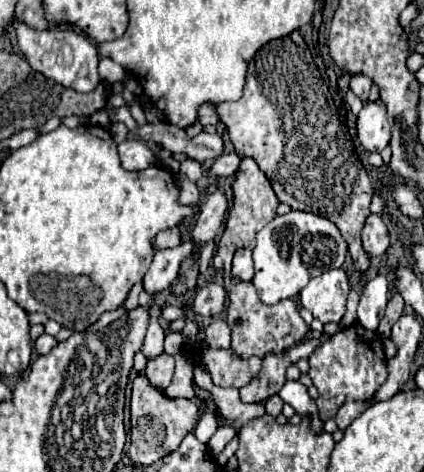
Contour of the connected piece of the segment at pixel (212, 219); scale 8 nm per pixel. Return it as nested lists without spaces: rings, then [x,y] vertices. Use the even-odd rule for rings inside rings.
[[[217,189],[213,195],[209,195],[209,199],[205,201],[199,217],[197,217],[197,223],[195,223],[195,229],[191,233],[191,239],[195,243],[207,243],[209,239],[215,237],[217,229],[221,227],[223,223],[223,217],[227,213],[227,195],[225,191]]]

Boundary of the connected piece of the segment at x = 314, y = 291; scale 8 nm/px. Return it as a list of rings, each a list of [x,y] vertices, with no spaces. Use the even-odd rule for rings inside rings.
[[[329,269],[319,277],[313,277],[299,293],[301,305],[313,313],[321,323],[335,321],[345,313],[345,299],[349,293],[349,281],[343,269]]]

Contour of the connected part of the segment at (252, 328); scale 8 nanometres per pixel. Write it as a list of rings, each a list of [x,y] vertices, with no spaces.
[[[241,281],[235,283],[229,291],[227,323],[233,333],[231,349],[235,349],[239,357],[253,357],[253,355],[265,357],[269,351],[287,351],[289,347],[297,345],[303,339],[303,335],[309,331],[293,299],[283,299],[275,305],[265,305],[257,297],[253,283],[241,283]]]

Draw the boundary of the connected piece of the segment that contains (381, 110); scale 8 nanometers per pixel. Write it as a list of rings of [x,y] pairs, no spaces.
[[[373,101],[363,105],[361,113],[357,115],[357,137],[365,151],[381,153],[391,139],[391,125],[387,119],[385,103]]]

